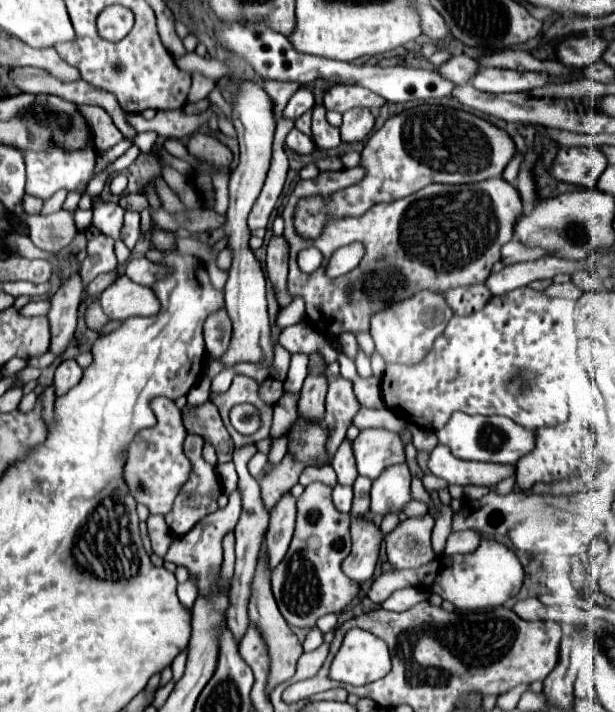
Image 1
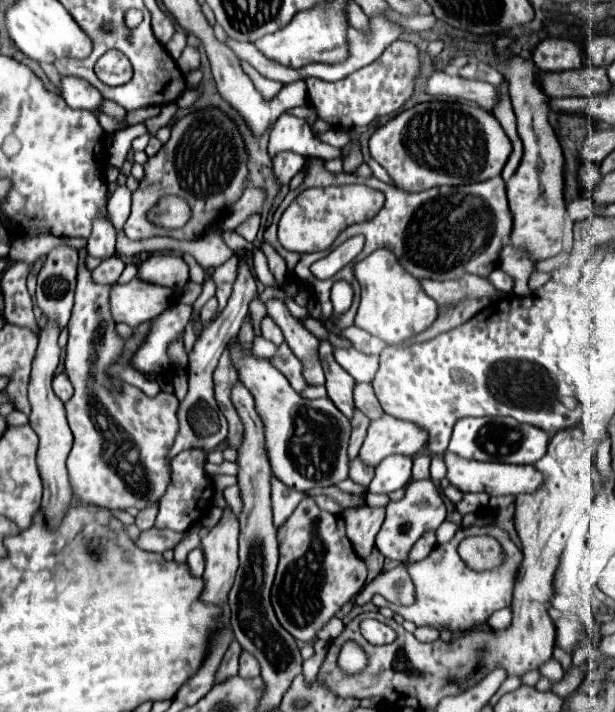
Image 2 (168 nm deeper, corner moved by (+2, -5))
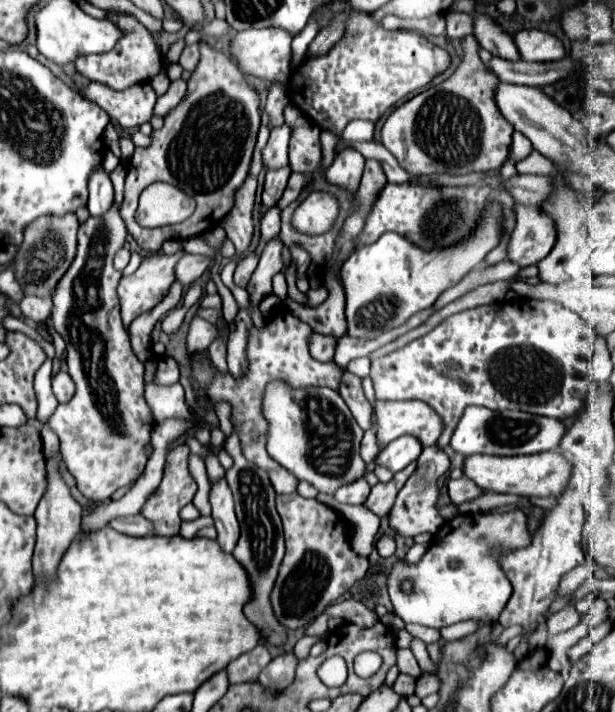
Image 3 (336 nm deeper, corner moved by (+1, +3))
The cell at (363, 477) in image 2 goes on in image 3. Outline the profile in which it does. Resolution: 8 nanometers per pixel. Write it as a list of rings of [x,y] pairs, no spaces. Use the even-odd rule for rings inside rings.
[[[365,432],[363,436],[363,442],[361,442],[361,458],[365,464],[371,464],[379,454],[379,446],[377,446],[377,440],[375,440],[375,432]]]

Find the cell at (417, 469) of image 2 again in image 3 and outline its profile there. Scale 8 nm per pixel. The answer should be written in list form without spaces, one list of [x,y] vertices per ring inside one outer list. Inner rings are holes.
[[[411,462],[407,468],[403,468],[401,472],[397,472],[391,482],[387,482],[387,484],[381,484],[381,482],[379,482],[377,486],[373,486],[369,498],[365,500],[363,506],[369,508],[369,510],[371,510],[373,514],[377,514],[379,518],[387,516],[389,510],[393,508],[393,502],[395,502],[397,492],[405,486],[405,482],[407,482],[407,478],[413,474],[415,466],[417,466],[417,462]]]

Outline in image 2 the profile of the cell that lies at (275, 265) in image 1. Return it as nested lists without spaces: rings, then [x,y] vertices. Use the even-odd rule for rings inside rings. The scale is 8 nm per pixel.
[[[270,300],[266,302],[268,316],[280,326],[286,344],[294,352],[294,356],[302,362],[304,366],[304,378],[308,380],[310,386],[324,384],[324,370],[320,366],[318,358],[318,338],[310,334],[286,308],[284,302],[280,300]]]

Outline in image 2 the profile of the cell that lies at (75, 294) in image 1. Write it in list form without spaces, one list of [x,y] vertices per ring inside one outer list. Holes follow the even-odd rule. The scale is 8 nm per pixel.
[[[48,322],[46,328],[40,332],[40,344],[38,352],[32,364],[32,378],[28,386],[28,398],[32,404],[32,414],[30,414],[30,426],[40,438],[40,448],[38,448],[38,470],[40,478],[44,484],[44,496],[42,496],[42,512],[46,512],[46,520],[50,524],[58,524],[62,516],[66,516],[66,508],[70,508],[72,500],[72,488],[68,482],[68,472],[66,472],[66,458],[72,448],[72,432],[66,422],[66,412],[62,400],[52,392],[52,376],[60,360],[60,348],[58,348],[58,328]]]

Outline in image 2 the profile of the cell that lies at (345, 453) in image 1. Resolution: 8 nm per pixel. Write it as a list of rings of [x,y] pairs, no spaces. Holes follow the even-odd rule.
[[[354,408],[354,416],[352,416],[352,436],[350,436],[350,446],[348,446],[348,454],[350,460],[354,460],[358,456],[358,450],[366,438],[366,430],[370,426],[370,420],[358,410]]]

